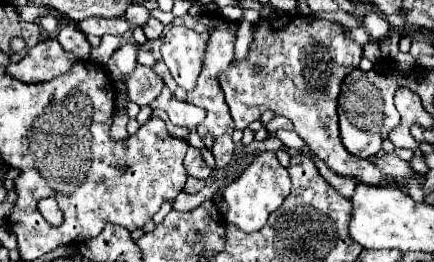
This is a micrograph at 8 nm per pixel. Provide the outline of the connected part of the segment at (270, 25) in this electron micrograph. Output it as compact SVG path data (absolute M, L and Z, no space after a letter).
M279 16L279 18L261 18L255 22L253 42L249 54L241 62L233 62L227 70L217 76L217 82L225 94L225 102L235 120L235 128L245 130L251 122L259 120L265 110L273 110L291 120L293 130L303 138L303 142L339 176L349 176L359 184L385 184L383 174L369 160L351 156L339 138L339 120L337 120L337 96L341 92L341 82L347 74L359 68L363 56L363 46L349 38L349 32L339 24L313 16Z

